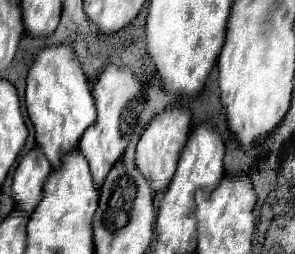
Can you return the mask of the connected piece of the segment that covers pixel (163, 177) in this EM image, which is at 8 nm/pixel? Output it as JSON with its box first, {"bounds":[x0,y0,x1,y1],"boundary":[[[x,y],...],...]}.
{"bounds":[137,106,191,192],"boundary":[[[169,106],[161,114],[157,114],[151,124],[145,128],[145,132],[139,138],[137,144],[137,168],[151,184],[153,192],[165,192],[169,182],[173,180],[179,154],[187,142],[187,136],[191,132],[191,112],[187,108]]]}

